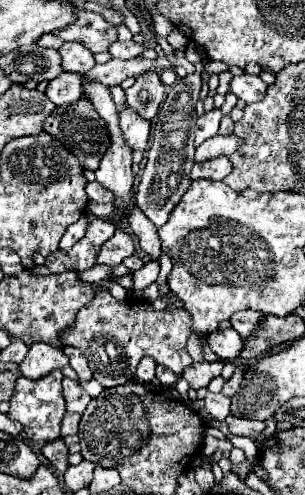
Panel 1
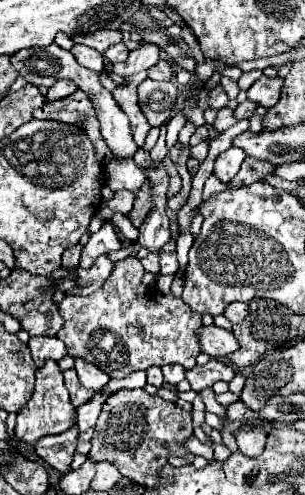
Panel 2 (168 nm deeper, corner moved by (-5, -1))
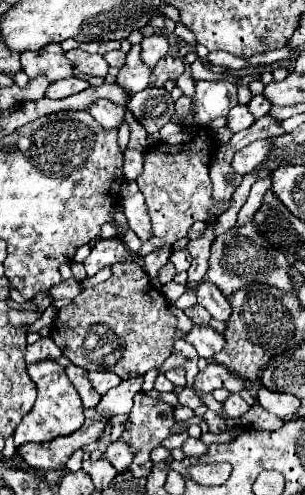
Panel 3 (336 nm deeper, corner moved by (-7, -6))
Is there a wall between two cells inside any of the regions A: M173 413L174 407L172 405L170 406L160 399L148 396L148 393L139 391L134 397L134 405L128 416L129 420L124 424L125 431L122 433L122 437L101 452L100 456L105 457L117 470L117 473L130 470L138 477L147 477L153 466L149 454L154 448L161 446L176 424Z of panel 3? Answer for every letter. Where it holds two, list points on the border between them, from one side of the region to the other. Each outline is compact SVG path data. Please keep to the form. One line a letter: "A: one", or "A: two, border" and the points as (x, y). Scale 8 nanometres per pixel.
A: two, border (122, 437), (134, 451), (133, 461), (129, 465), (129, 469)

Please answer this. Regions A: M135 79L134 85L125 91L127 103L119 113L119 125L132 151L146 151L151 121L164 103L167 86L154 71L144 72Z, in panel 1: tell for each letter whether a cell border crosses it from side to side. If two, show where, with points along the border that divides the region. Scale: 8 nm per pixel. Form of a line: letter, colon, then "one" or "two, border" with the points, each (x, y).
A: two, border (127, 102), (142, 117), (150, 121)

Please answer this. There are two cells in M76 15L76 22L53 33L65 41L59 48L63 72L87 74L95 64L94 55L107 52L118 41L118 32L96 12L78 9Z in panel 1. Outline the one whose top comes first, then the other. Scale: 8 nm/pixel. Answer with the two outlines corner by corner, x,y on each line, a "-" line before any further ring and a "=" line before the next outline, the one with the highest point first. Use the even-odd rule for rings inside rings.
78,9
76,15
76,22
53,32
55,36
67,42
81,42
93,55
107,52
118,41
116,28
100,14
=
67,42
59,48
63,72
87,74
95,64
94,55
81,42

